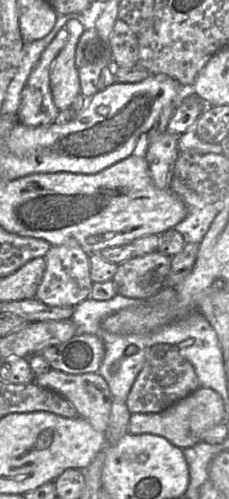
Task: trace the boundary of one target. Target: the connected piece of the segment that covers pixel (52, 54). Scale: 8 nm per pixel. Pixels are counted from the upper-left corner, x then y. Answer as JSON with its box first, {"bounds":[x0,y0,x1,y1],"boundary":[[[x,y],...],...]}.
{"bounds":[17,26,69,126],"boundary":[[[64,26],[43,51],[30,74],[21,95],[17,112],[18,123],[26,126],[44,126],[59,115],[50,88],[50,70],[58,53],[64,48],[69,32]]]}

